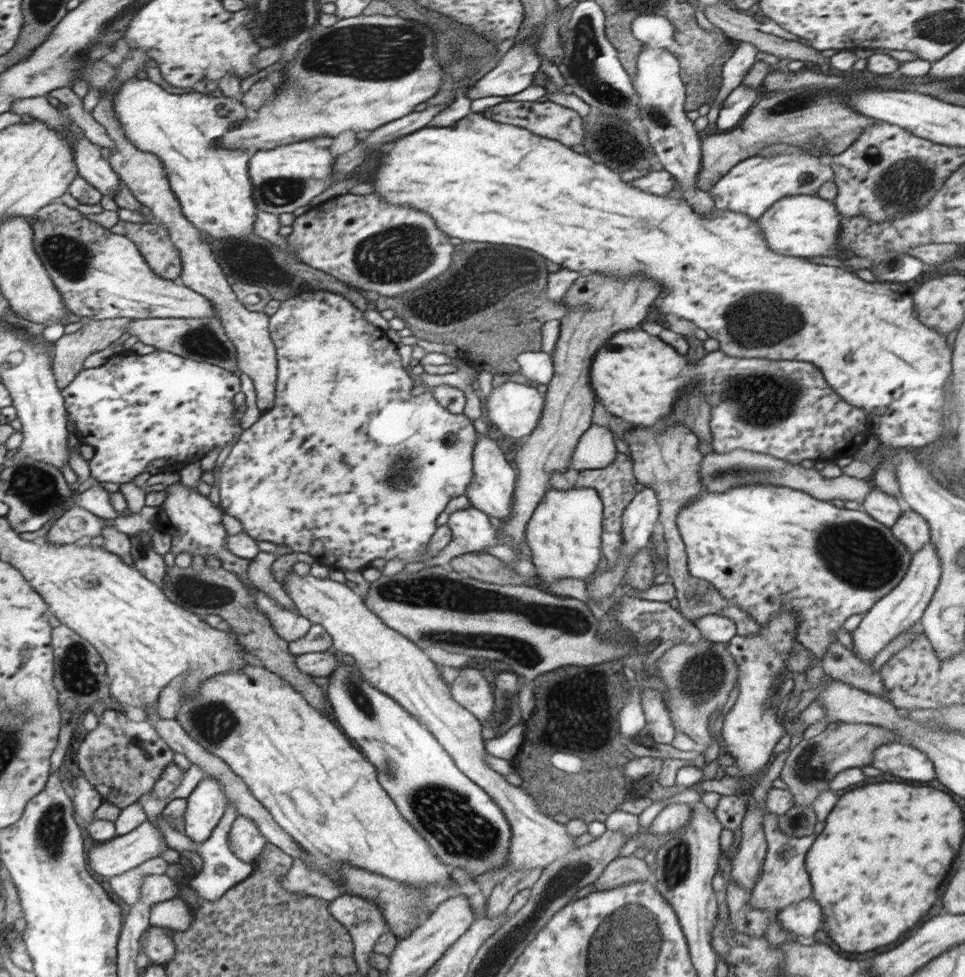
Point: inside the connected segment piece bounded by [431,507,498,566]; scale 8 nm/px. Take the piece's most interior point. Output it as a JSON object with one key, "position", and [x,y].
{"position":[471,530]}

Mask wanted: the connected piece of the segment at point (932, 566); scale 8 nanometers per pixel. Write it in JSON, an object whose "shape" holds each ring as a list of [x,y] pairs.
{"shape":[[[929,542],[912,555],[904,578],[883,596],[868,612],[863,614],[860,624],[851,631],[855,655],[864,663],[871,664],[894,638],[922,618],[928,603],[939,585],[941,566],[935,544]]]}

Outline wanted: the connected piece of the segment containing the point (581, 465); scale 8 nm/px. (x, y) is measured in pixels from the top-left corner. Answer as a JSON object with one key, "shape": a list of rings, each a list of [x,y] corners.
{"shape":[[[592,423],[577,442],[568,468],[578,471],[607,468],[618,452],[613,433],[612,426]]]}

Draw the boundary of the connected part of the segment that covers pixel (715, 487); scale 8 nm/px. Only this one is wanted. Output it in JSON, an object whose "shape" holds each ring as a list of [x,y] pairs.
{"shape":[[[737,448],[730,452],[710,452],[703,455],[700,463],[700,476],[704,490],[710,492],[726,492],[730,488],[744,485],[774,485],[807,492],[818,500],[831,501],[834,498],[847,501],[853,500],[862,504],[866,500],[866,493],[872,492],[873,482],[840,475],[836,478],[826,478],[814,468],[806,470],[800,464],[792,464],[769,454],[760,454],[751,450]]]}

